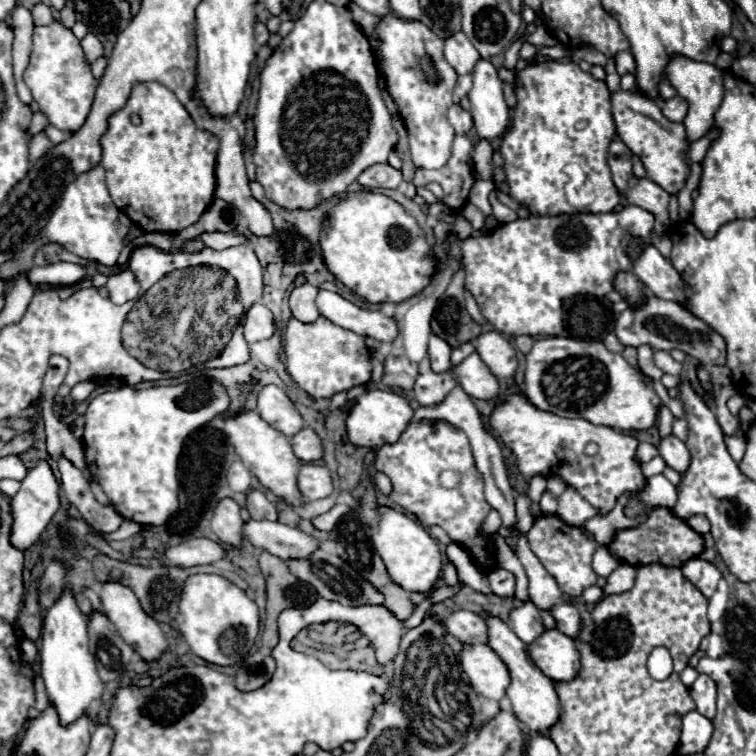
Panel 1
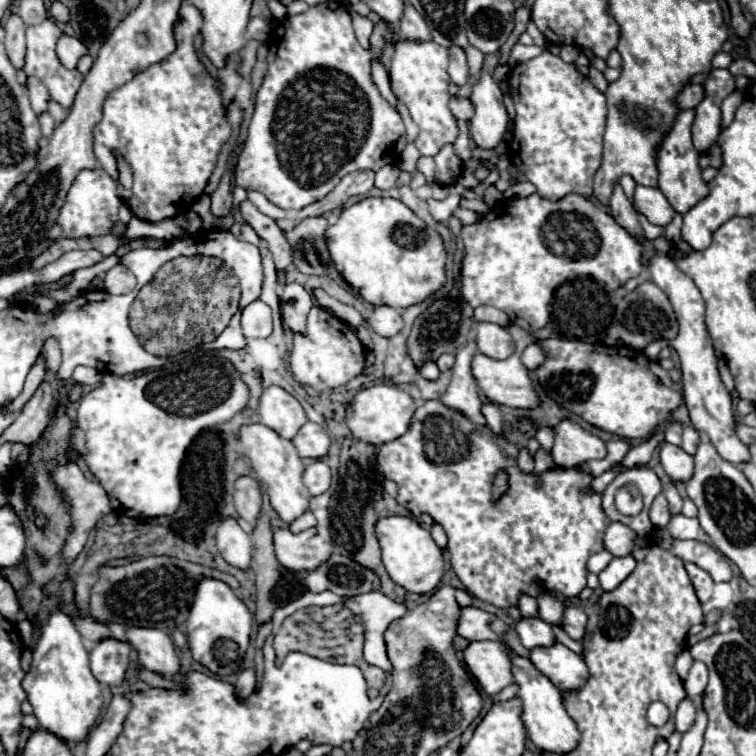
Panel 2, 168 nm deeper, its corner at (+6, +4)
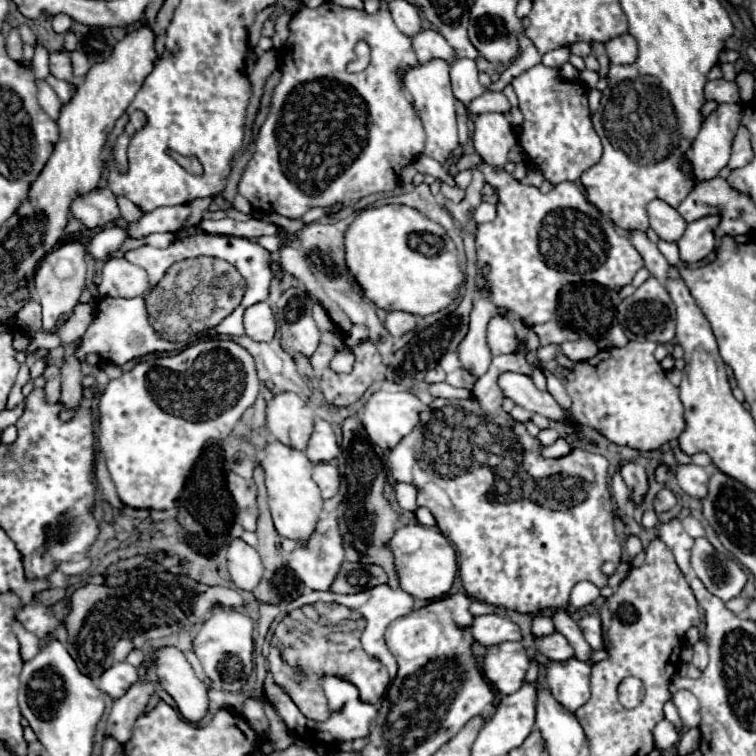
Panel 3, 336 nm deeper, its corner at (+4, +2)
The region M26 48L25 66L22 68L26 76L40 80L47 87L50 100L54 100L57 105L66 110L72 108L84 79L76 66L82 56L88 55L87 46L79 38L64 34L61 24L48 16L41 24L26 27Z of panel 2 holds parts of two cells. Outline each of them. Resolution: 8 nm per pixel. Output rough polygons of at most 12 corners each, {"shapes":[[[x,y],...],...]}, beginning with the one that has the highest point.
{"shapes":[[[51,17],[26,27],[25,66],[72,108],[84,75],[65,68],[56,45],[64,34]],[[62,34],[57,57],[74,70],[88,48],[75,36]]]}

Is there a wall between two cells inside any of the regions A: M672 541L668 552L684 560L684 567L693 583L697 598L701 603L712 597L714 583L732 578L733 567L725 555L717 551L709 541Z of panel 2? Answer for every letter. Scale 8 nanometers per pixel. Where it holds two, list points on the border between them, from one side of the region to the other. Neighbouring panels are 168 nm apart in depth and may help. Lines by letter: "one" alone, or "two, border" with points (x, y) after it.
A: two, border (684, 562), (691, 561), (696, 563), (709, 574), (714, 582)

